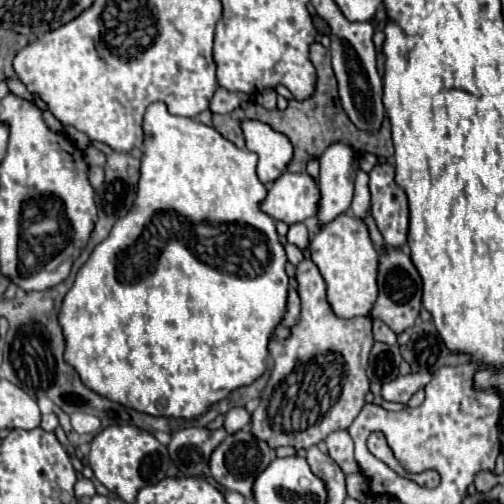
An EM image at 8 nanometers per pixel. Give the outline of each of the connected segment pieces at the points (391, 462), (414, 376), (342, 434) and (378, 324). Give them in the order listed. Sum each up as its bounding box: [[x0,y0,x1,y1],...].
[[369,432,409,478],[381,372,433,404],[325,430,357,474],[373,320,397,346]]

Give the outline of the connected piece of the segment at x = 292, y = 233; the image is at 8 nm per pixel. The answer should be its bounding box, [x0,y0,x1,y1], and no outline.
[287,224,309,250]

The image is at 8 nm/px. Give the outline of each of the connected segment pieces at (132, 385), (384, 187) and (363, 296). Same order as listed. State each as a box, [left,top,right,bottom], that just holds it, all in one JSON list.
[[59,102,289,420],[369,162,409,248],[311,214,379,318]]

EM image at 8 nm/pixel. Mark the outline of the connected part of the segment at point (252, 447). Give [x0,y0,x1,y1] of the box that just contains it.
[209,430,273,500]

